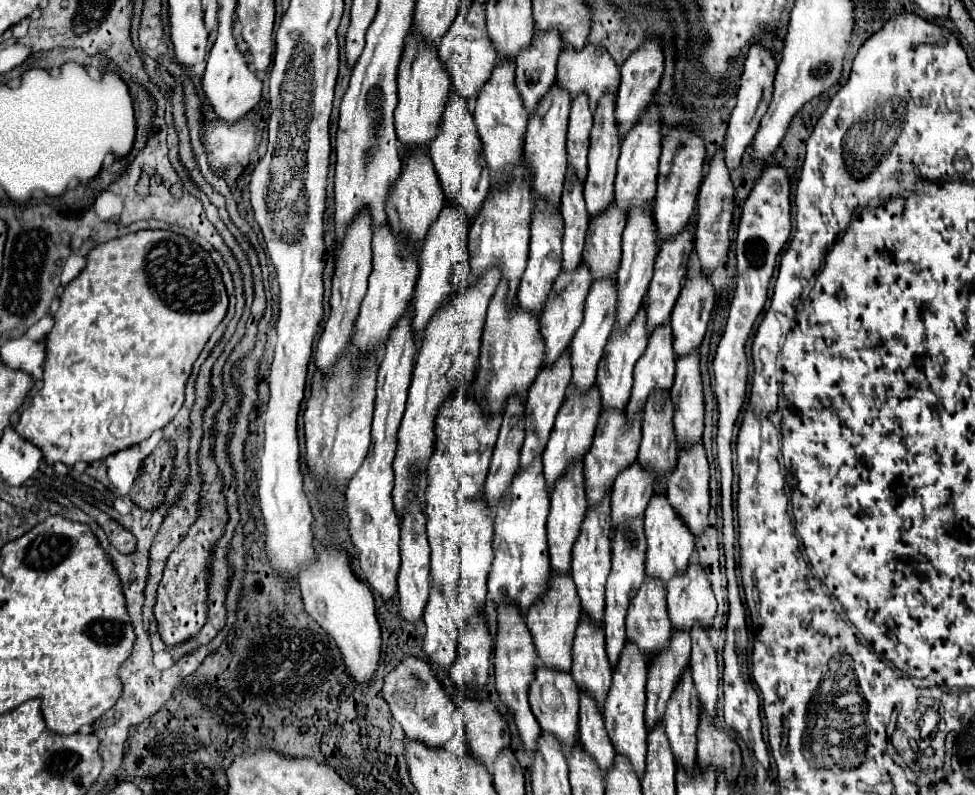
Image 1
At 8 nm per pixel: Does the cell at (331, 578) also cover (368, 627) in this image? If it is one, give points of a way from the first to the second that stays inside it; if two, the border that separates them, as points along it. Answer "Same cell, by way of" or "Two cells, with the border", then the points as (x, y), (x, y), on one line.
Same cell, by way of (352, 614)

